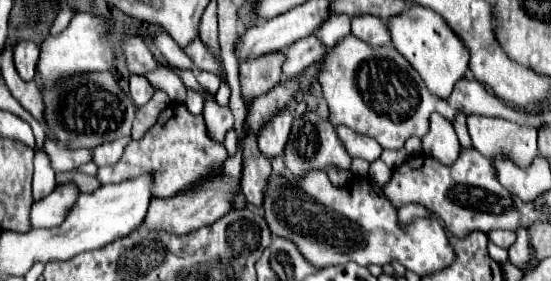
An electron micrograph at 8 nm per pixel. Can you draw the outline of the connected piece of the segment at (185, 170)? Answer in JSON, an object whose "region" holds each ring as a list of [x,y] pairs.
{"region":[[[170,103],[158,117],[158,121],[144,133],[144,137],[140,141],[132,141],[122,159],[116,165],[108,165],[108,167],[100,167],[96,173],[96,179],[100,181],[100,185],[108,185],[108,183],[122,183],[134,177],[142,177],[142,175],[150,175],[152,177],[152,197],[154,199],[166,199],[166,197],[174,197],[178,193],[184,191],[192,191],[192,185],[198,185],[198,181],[204,181],[212,177],[212,173],[216,173],[224,161],[226,161],[228,153],[224,149],[222,143],[212,141],[206,135],[206,125],[202,115],[194,117],[186,105],[182,103]]]}

